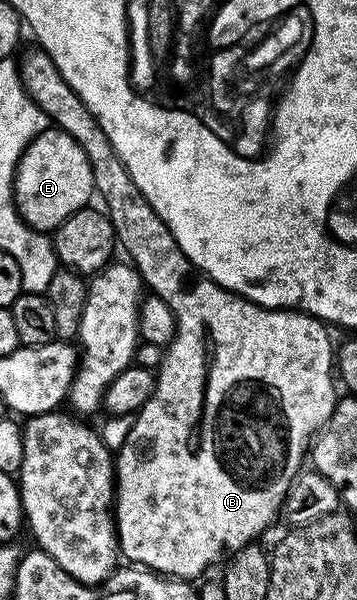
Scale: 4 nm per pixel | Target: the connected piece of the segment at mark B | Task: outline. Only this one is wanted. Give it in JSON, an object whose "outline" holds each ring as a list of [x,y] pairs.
{"outline":[[[32,47],[23,58],[18,58],[17,64],[19,77],[23,80],[25,91],[35,100],[37,107],[41,107],[41,111],[45,111],[48,119],[63,132],[68,133],[81,147],[81,151],[85,151],[85,155],[89,159],[95,189],[98,196],[99,193],[103,196],[102,208],[107,216],[114,220],[118,232],[122,234],[122,244],[124,241],[128,245],[127,253],[132,257],[130,260],[133,262],[134,268],[138,269],[140,277],[143,278],[144,286],[150,292],[156,293],[161,299],[165,299],[165,303],[169,303],[175,316],[175,337],[170,345],[166,346],[165,352],[162,354],[162,361],[157,366],[155,389],[144,405],[134,414],[133,427],[115,457],[115,532],[119,535],[119,552],[126,560],[127,557],[131,560],[128,562],[150,569],[160,575],[166,575],[171,579],[195,579],[191,577],[201,576],[210,565],[217,564],[219,560],[222,562],[224,559],[239,553],[246,545],[258,542],[260,540],[258,537],[284,512],[287,494],[304,468],[302,465],[303,461],[305,465],[309,446],[315,434],[327,424],[335,409],[337,377],[333,372],[333,345],[331,349],[331,337],[327,334],[328,326],[319,318],[310,317],[308,313],[301,313],[297,309],[270,309],[264,305],[253,303],[249,298],[229,292],[225,287],[221,287],[216,281],[211,280],[210,277],[200,273],[199,268],[181,251],[177,239],[173,239],[169,227],[165,227],[165,223],[157,215],[157,211],[153,211],[153,207],[149,207],[149,203],[145,199],[145,195],[141,195],[137,183],[133,183],[125,163],[121,163],[117,151],[113,151],[105,131],[101,131],[101,127],[93,115],[93,111],[89,111],[89,107],[85,107],[85,103],[81,103],[81,99],[75,94],[73,87],[69,87],[69,83],[65,83],[61,71],[57,71],[53,59],[49,59],[46,51]]]}

